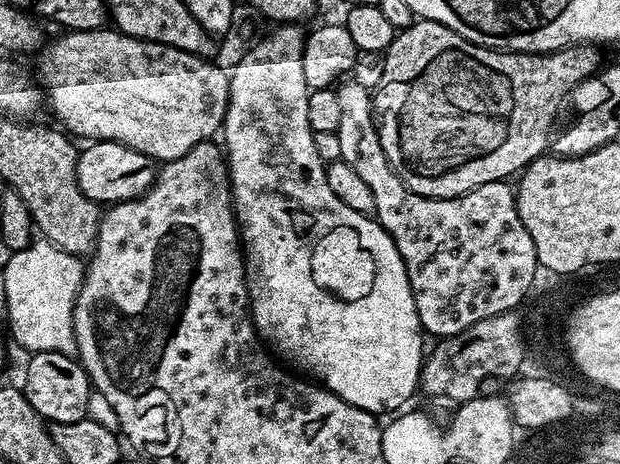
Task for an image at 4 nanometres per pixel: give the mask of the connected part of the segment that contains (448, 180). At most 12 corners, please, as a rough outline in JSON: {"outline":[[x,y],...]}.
{"outline":[[424,19],[371,93],[403,184],[458,197],[550,148],[592,44],[506,53]]}

